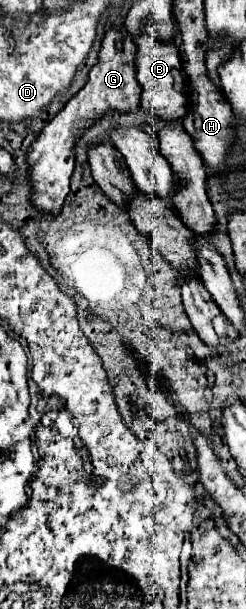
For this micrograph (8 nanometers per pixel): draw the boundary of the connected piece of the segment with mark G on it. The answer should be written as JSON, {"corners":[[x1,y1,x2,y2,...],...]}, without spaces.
{"corners":[[108,29,106,37,102,41,100,59,90,69,88,83,84,89,72,97,66,107,44,127,44,131,38,135,38,139,28,149,28,163,32,167,32,203,48,213,58,215,62,209,62,203,70,191,70,175,74,171,74,145,78,139,90,129,98,119,102,119,108,111,120,111,120,113,134,113,140,107,142,101,142,87,136,79,136,45,134,39,122,29]]}

